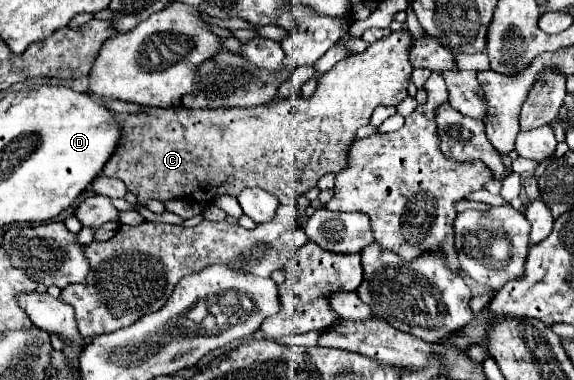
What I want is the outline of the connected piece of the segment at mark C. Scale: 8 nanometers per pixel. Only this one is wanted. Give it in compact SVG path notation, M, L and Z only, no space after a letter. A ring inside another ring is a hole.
M398 30L392 32L380 40L376 40L374 44L370 44L362 54L350 54L346 60L340 60L332 70L328 70L320 80L318 80L318 90L316 94L304 102L304 98L300 98L298 94L282 100L282 102L270 102L264 106L254 106L254 108L220 108L220 110L186 110L186 108L146 108L140 114L118 114L116 118L120 120L122 126L122 142L118 144L114 156L108 160L108 164L104 166L102 174L104 176L112 176L112 178L120 178L126 188L130 192L134 192L138 196L138 204L146 204L146 200L156 198L160 202L166 202L170 198L188 198L188 200L200 200L200 203L205 203L215 200L216 197L222 194L230 194L230 196L238 196L244 188L248 186L258 186L270 194L274 194L278 198L280 204L292 204L298 196L302 196L304 192L308 192L310 188L316 188L318 180L328 174L334 172L338 174L346 164L348 164L348 146L352 144L352 140L356 138L356 130L360 126L366 126L370 122L370 116L374 112L374 108L378 106L396 106L398 102L402 102L408 96L408 82L412 76L412 66L410 66L410 44L414 44L414 38L408 30Z

